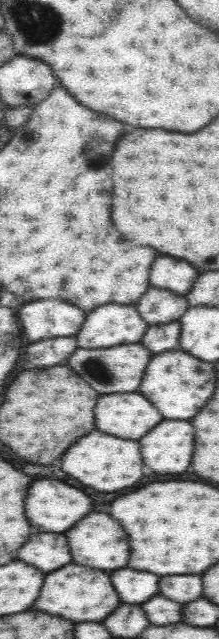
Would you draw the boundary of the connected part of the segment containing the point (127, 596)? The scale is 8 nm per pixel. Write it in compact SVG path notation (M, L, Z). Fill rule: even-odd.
M121 568L111 572L111 582L115 592L125 604L143 604L157 594L157 576L151 572L135 572L131 568Z

